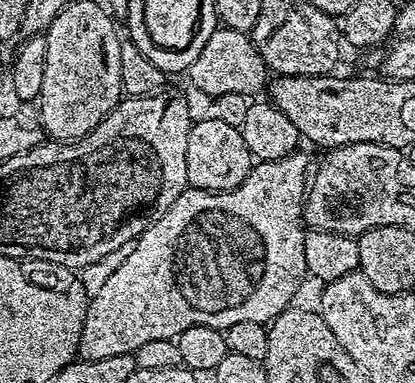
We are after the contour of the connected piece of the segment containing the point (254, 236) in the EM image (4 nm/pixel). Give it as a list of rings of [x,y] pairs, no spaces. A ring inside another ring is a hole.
[[[303,151],[291,153],[288,157],[274,159],[273,161],[256,161],[252,170],[246,175],[246,179],[238,187],[233,189],[221,189],[213,191],[210,189],[184,189],[174,203],[154,222],[149,229],[136,238],[130,255],[122,262],[122,267],[110,275],[110,279],[98,295],[94,295],[87,302],[84,310],[84,326],[80,336],[79,356],[86,361],[94,359],[110,359],[110,355],[135,354],[144,343],[155,340],[173,340],[186,331],[186,327],[214,327],[215,329],[229,329],[234,323],[270,323],[282,310],[293,304],[292,296],[300,289],[304,277],[308,273],[306,267],[306,251],[304,250],[304,234],[306,226],[304,223],[304,195],[310,180],[310,168],[308,169],[308,157]]]

